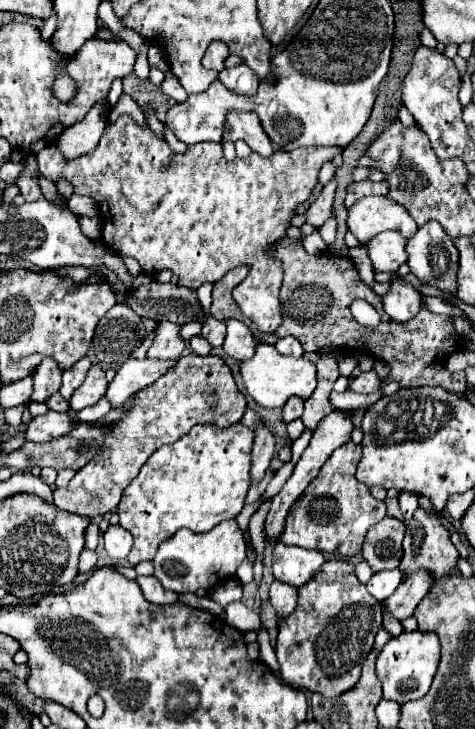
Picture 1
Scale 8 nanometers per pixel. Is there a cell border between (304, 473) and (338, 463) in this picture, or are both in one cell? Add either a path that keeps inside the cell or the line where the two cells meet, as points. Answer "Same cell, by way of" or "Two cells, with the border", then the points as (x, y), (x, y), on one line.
Two cells, with the border (284, 524), (291, 506), (303, 494), (305, 488), (318, 476), (319, 470), (331, 457), (331, 454), (337, 448), (343, 446), (343, 444), (354, 440)

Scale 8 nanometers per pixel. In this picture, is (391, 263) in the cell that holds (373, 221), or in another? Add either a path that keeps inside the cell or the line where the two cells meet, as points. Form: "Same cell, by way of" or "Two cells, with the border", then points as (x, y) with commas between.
Two cells, with the border (348, 231), (351, 231), (357, 237), (357, 240), (362, 243), (368, 242), (372, 237), (386, 231), (399, 232), (408, 241)

